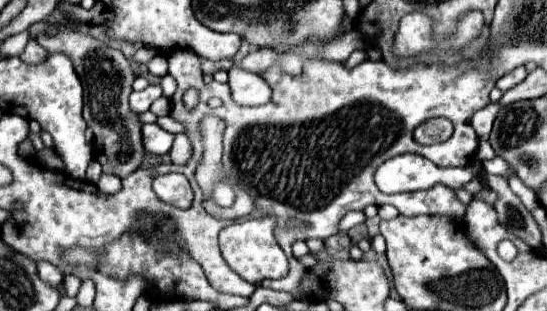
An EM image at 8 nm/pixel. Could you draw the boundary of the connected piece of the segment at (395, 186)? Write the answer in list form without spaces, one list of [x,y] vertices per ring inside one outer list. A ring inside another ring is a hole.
[[[405,153],[405,155],[399,155],[399,157],[393,157],[393,159],[385,161],[375,171],[375,183],[377,183],[379,191],[385,193],[385,195],[395,195],[395,193],[405,193],[405,191],[427,191],[427,189],[433,189],[437,183],[447,185],[451,189],[459,189],[463,183],[467,183],[473,177],[477,177],[479,171],[481,171],[481,163],[479,161],[477,161],[477,165],[469,165],[469,167],[441,169],[441,167],[433,165],[429,159],[425,159],[421,155]]]

